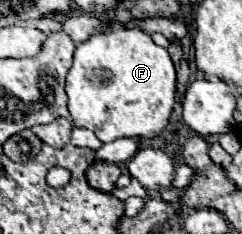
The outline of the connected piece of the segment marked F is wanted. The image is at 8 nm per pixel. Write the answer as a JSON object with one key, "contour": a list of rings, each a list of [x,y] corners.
{"contour":[[[114,27],[106,33],[96,33],[84,43],[76,45],[74,65],[66,75],[68,111],[74,127],[84,127],[96,133],[102,143],[116,141],[120,137],[138,135],[142,139],[156,137],[168,125],[168,117],[176,103],[176,71],[174,63],[164,47],[158,47],[142,29]]]}

